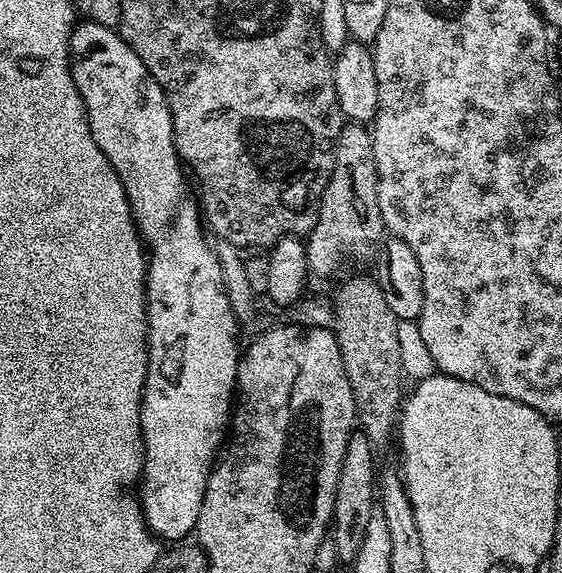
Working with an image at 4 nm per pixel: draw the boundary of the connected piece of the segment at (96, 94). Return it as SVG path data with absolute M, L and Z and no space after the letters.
M81 21L73 25L68 48L72 79L84 101L94 144L102 148L106 160L110 160L118 172L118 180L122 180L122 188L132 209L132 218L147 250L148 275L144 277L144 299L148 313L148 367L140 405L144 472L140 476L138 493L149 530L157 539L176 544L187 539L184 537L187 534L189 537L196 529L208 476L230 430L236 369L240 367L242 353L241 347L236 347L238 323L232 303L224 291L219 256L213 243L208 243L209 235L202 221L201 207L193 195L193 199L188 195L188 186L184 183L186 170L176 153L172 117L162 88L152 79L146 64L138 60L134 48L130 48L130 44L126 44L126 40L113 28Z

